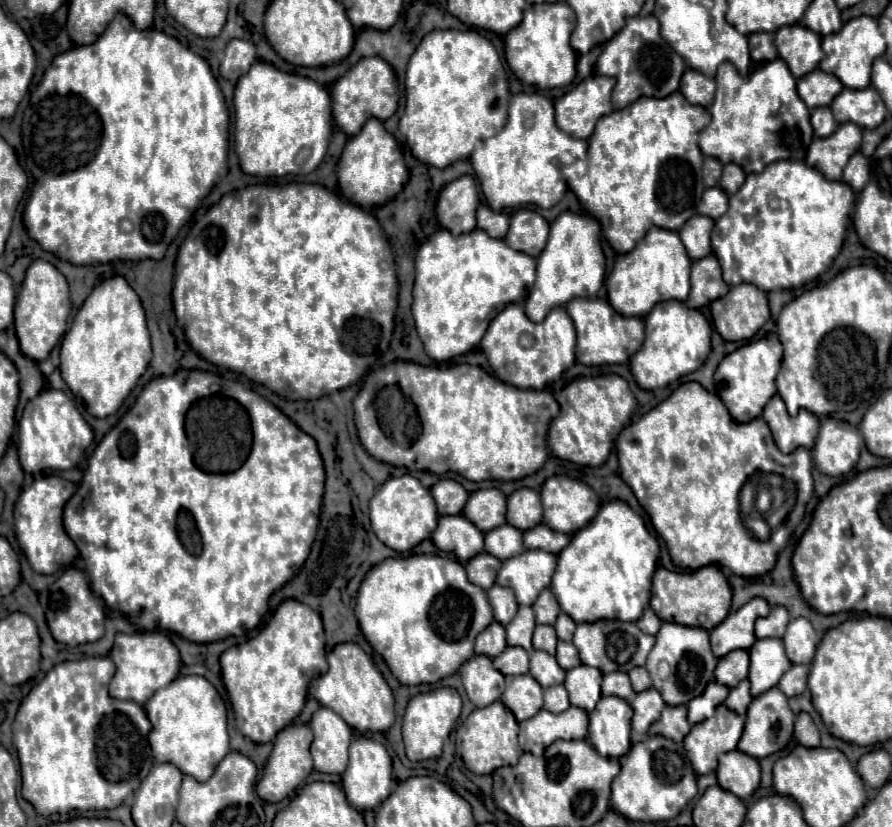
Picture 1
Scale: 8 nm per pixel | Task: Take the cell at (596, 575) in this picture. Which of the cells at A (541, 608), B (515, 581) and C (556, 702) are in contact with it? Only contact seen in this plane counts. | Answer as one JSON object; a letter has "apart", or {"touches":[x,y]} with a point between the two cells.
{"A":{"touches":[555,598]},"B":{"touches":[554,571]},"C":"apart"}

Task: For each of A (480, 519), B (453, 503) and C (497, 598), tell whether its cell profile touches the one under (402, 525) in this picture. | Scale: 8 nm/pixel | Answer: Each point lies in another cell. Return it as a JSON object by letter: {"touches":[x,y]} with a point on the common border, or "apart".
{"A":"apart","B":{"touches":[434,500]},"C":"apart"}

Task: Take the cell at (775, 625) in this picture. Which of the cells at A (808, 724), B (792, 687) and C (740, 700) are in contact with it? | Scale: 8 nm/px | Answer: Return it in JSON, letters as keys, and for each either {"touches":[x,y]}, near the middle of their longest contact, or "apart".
{"A":"apart","B":"apart","C":"apart"}

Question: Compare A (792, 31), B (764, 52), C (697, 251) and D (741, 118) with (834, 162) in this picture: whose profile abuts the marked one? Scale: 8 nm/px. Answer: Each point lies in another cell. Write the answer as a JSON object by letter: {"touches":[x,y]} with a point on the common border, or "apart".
{"A":"apart","B":"apart","C":"apart","D":{"touches":[807,148]}}

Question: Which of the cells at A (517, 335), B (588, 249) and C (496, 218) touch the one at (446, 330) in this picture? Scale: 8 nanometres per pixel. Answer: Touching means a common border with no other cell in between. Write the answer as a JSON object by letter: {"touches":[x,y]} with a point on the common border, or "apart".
{"A":{"touches":[494,317]},"B":{"touches":[534,280]},"C":{"touches":[488,233]}}

